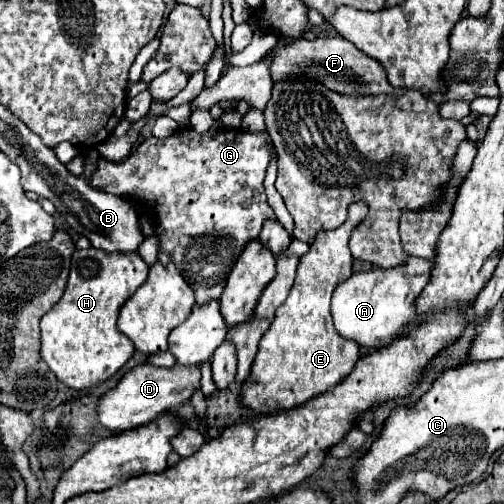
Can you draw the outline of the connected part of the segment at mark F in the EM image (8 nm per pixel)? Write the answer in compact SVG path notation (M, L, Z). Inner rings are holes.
M341 36L315 38L311 42L305 38L299 38L299 40L277 46L275 50L267 54L267 58L271 60L269 72L271 72L273 84L283 82L285 78L291 78L291 76L301 76L301 78L317 80L319 84L325 84L329 90L351 96L351 98L369 96L369 94L371 96L379 96L379 94L399 96L405 92L405 88L395 88L389 84L385 68L375 58L369 58L367 54L357 50L349 40Z

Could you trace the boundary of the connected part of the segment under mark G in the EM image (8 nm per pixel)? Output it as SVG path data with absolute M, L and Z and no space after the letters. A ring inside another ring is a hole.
M185 128L177 130L165 140L147 138L121 162L101 160L97 172L93 174L93 186L109 194L133 200L153 216L155 234L159 238L159 260L169 262L171 258L175 262L185 282L193 288L197 304L201 306L221 298L227 276L237 256L249 240L259 238L263 220L275 216L271 206L267 204L263 188L269 160L269 140L263 134L247 134L243 130L223 128L217 136L201 136L193 128Z

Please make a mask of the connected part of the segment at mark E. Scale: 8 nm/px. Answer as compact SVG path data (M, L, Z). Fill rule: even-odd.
M363 202L351 204L347 220L341 224L341 228L319 232L317 238L311 242L311 250L305 256L301 256L291 294L277 308L275 320L271 322L269 330L263 334L263 338L259 342L259 354L255 356L251 374L243 382L243 388L241 388L241 400L251 410L261 410L261 406L265 406L265 404L277 406L277 410L297 408L297 406L305 404L307 400L333 390L355 368L355 364L359 360L359 344L343 338L335 330L333 316L331 316L331 296L333 296L335 288L353 274L353 256L349 250L349 236L355 230L355 226L359 226L367 218L367 214L369 214L367 204L363 204Z

